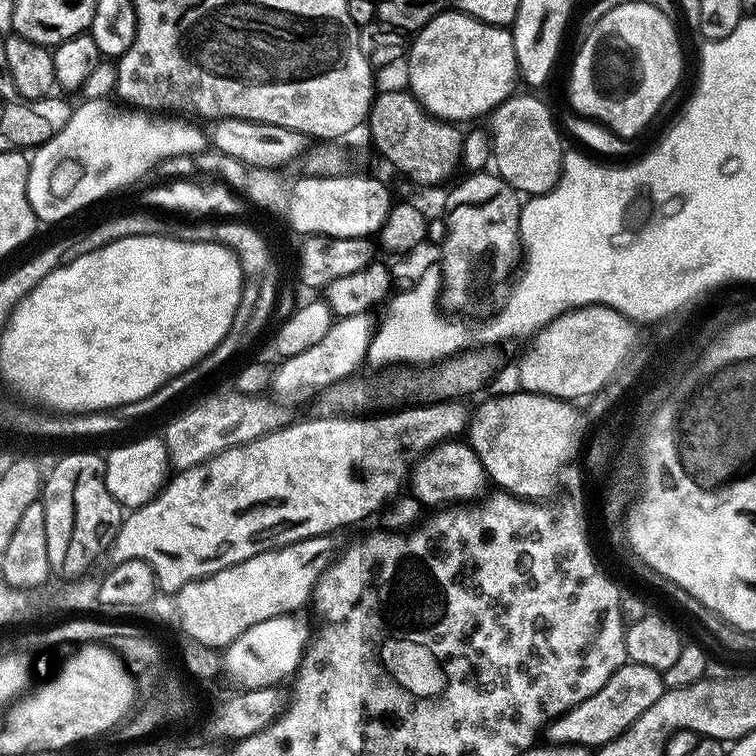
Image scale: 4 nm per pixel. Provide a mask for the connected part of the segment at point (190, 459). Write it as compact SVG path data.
M229 390L216 392L205 400L197 402L193 408L180 412L162 431L162 439L171 467L183 470L201 464L204 460L216 456L222 450L257 440L268 432L277 432L289 423L290 416L280 404L267 400L267 395L251 396L245 392Z

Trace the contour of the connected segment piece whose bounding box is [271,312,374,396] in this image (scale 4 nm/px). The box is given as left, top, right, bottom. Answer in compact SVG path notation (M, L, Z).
M362 312L333 319L330 330L326 330L326 335L314 346L302 350L302 354L285 356L279 361L280 365L275 365L271 387L288 396L296 396L299 392L312 392L315 388L323 390L356 374L360 363L368 360L368 347L374 331L374 320L370 317L368 312Z

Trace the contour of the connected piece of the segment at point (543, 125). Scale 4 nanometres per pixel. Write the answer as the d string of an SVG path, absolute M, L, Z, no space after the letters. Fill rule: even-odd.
M513 94L508 97L507 100L503 100L498 107L490 114L490 135L492 137L492 160L494 161L494 172L495 175L501 176L503 180L511 187L515 188L517 192L523 194L525 197L531 198L534 196L540 196L543 192L549 192L553 186L555 186L558 181L560 181L560 162L562 159L561 149L556 149L556 124L558 128L558 120L556 122L555 118L548 113L548 108L539 100L536 96L520 96L521 94Z

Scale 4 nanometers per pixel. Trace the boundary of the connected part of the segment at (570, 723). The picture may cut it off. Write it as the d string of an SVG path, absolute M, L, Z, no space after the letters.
M626 662L612 675L610 682L598 690L598 694L586 698L586 702L574 706L565 716L553 720L546 729L547 739L553 744L583 744L585 748L595 750L618 738L631 724L638 722L638 718L642 718L642 714L646 714L658 698L662 698L664 691L661 672L650 666Z

